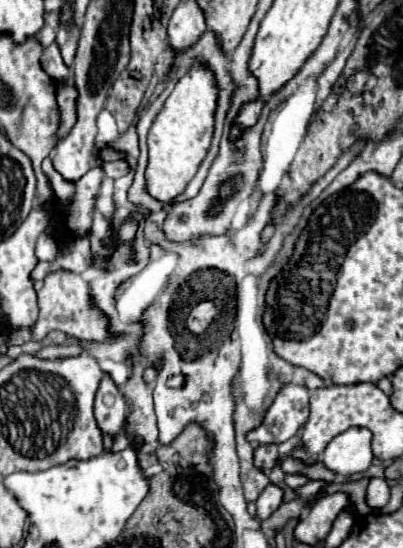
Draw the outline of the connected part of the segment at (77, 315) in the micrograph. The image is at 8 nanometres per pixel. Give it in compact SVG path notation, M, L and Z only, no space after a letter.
M54 270L44 278L44 286L40 290L40 318L32 330L32 338L40 340L50 330L62 330L64 334L78 340L108 340L108 322L106 318L90 306L88 284L70 270Z

